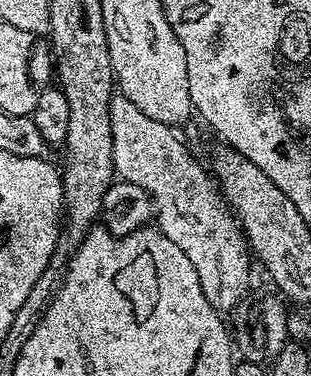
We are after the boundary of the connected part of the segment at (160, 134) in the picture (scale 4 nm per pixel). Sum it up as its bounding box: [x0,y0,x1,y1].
[110,95,250,311]

